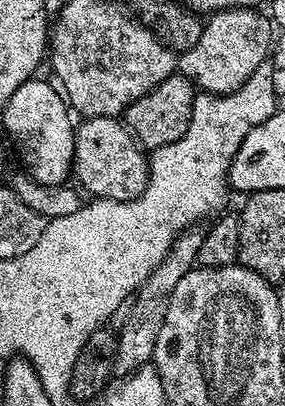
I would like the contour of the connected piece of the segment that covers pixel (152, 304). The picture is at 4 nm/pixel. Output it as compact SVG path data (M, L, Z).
M191 233L176 235L175 242L171 244L169 253L149 273L149 277L130 300L131 308L123 319L123 324L117 327L115 340L117 341L117 353L115 354L114 374L119 377L132 375L137 369L148 366L154 360L155 346L157 345L157 333L161 333L161 325L165 321L167 312L167 300L171 298L173 289L185 273L189 273L197 263L199 257L199 239L191 236Z

